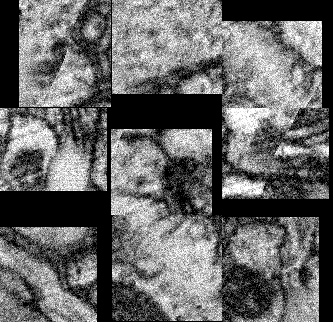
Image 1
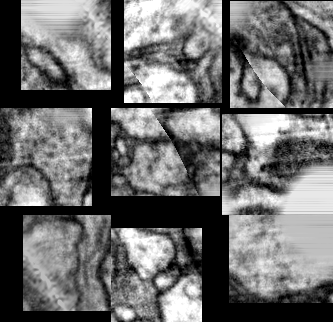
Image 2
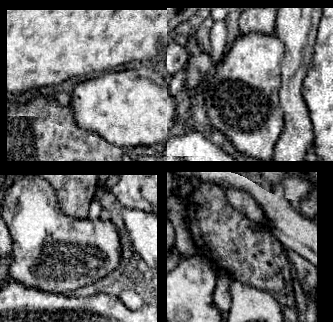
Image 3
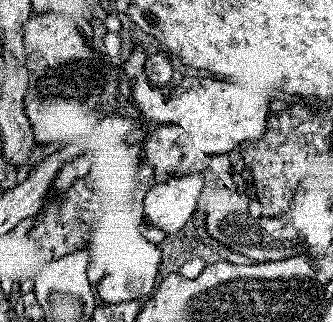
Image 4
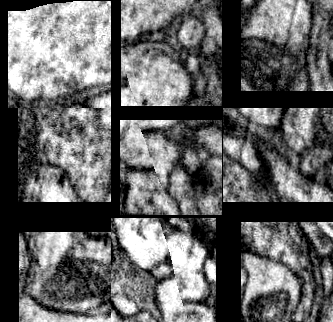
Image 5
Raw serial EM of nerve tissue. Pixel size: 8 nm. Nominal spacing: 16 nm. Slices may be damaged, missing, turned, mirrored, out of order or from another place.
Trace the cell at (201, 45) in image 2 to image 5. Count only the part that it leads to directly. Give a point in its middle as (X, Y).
(191, 31)

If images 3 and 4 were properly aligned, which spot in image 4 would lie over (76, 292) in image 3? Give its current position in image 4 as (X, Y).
(247, 260)

